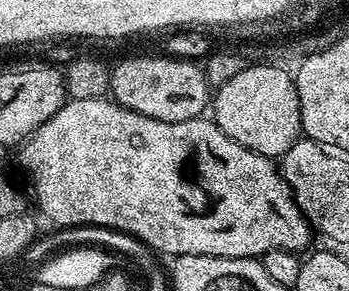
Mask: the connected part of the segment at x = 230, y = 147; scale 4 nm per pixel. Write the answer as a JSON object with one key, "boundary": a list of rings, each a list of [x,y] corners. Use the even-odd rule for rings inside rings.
{"boundary":[[[110,97],[81,101],[80,99],[67,99],[45,125],[41,125],[28,139],[23,140],[18,148],[19,163],[27,170],[31,178],[31,187],[35,190],[35,203],[39,206],[38,214],[55,223],[56,228],[69,227],[109,227],[113,231],[124,231],[140,243],[160,251],[163,255],[178,257],[181,255],[208,255],[209,257],[225,257],[226,259],[259,259],[267,251],[285,249],[296,253],[302,252],[302,247],[313,236],[313,228],[306,216],[291,195],[289,185],[284,181],[280,168],[275,167],[268,156],[257,153],[253,149],[245,149],[233,137],[225,134],[214,121],[207,117],[186,119],[185,121],[157,121],[153,117],[145,117],[133,109],[125,109],[121,104]]]}

